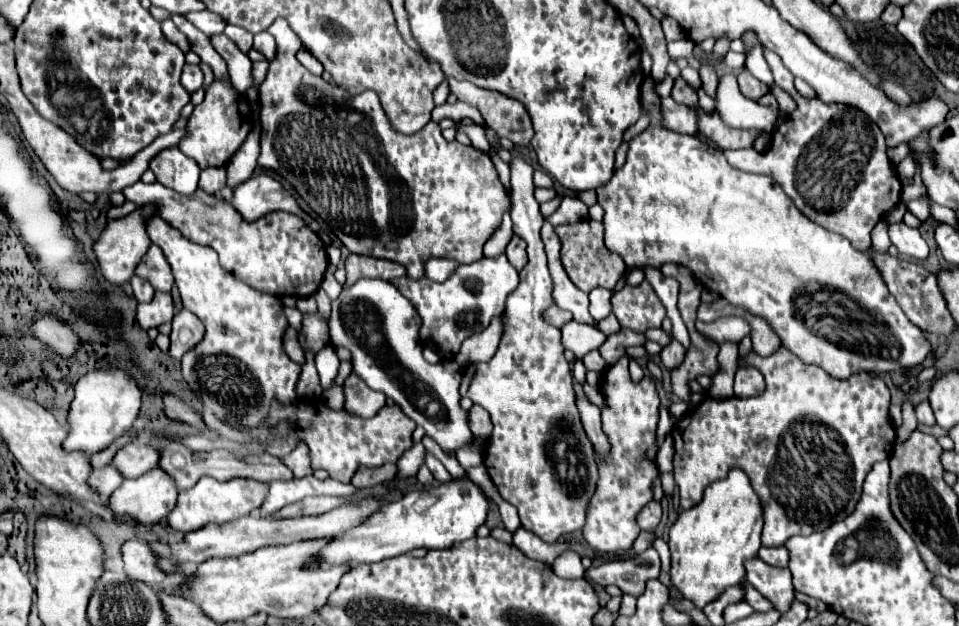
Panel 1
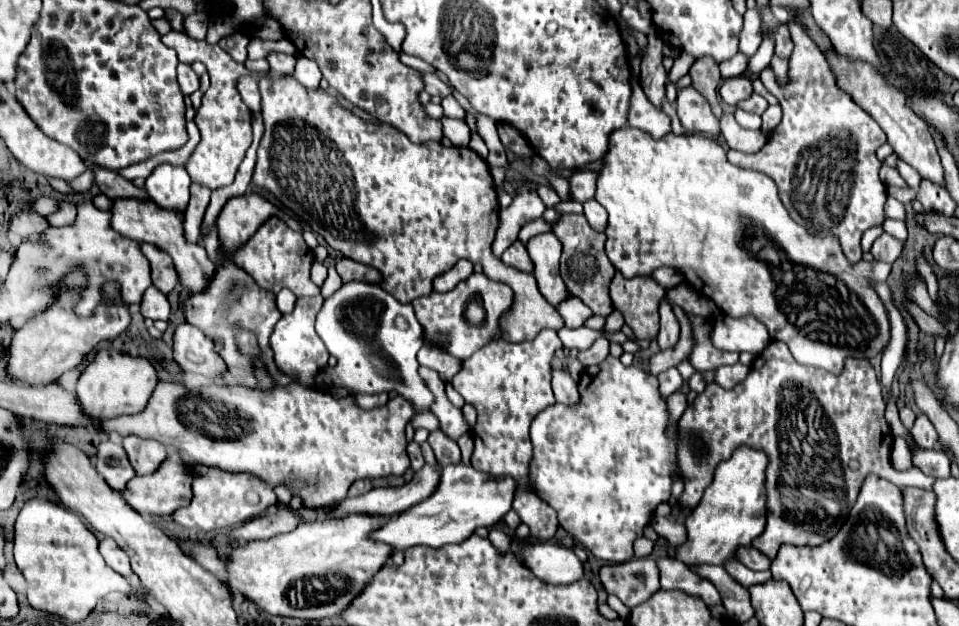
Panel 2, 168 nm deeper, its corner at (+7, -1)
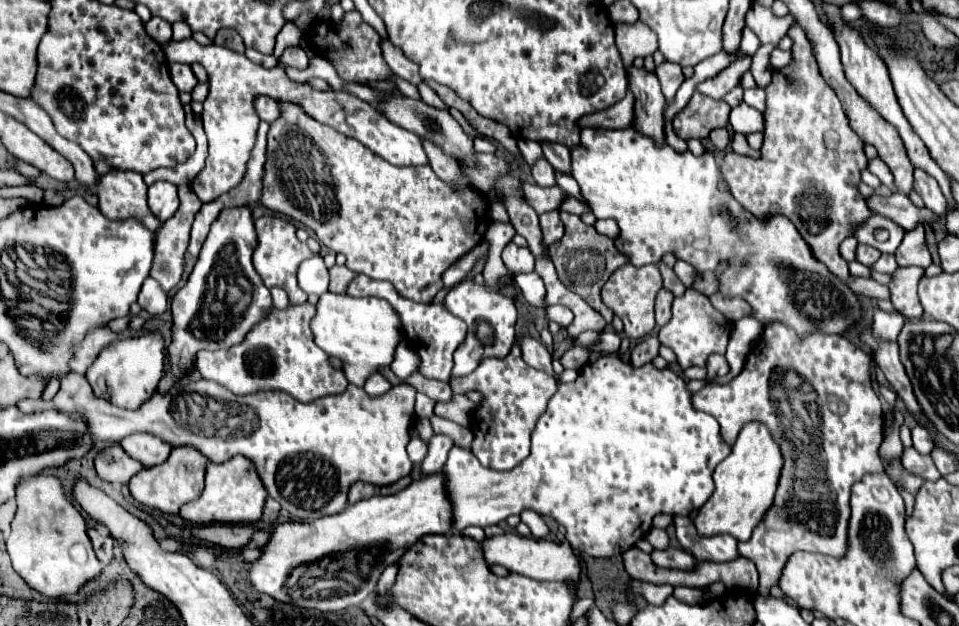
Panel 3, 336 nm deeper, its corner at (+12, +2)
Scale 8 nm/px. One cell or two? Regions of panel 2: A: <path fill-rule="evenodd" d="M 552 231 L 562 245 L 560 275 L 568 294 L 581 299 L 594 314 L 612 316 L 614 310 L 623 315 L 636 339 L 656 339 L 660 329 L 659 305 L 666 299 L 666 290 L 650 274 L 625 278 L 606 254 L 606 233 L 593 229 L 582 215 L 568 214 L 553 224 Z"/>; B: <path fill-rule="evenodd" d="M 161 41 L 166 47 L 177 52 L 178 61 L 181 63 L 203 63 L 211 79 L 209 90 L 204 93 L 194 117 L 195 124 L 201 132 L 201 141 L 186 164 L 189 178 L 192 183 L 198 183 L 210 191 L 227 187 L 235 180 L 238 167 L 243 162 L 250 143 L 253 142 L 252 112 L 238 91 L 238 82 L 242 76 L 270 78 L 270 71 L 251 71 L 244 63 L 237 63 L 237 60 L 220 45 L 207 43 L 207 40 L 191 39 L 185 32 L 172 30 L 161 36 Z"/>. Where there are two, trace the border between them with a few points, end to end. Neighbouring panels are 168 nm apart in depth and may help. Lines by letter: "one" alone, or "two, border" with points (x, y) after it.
A: two, border (616, 270), (608, 286), (609, 297), (614, 309)
B: one

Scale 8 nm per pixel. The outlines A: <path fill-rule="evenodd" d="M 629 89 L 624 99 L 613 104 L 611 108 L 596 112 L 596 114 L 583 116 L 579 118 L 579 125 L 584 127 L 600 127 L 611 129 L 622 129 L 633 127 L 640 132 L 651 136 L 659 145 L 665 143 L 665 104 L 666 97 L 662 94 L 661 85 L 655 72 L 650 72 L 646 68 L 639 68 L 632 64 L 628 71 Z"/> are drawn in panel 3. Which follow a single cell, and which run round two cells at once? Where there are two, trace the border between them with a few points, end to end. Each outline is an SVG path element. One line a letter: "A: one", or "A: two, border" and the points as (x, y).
A: two, border (629, 88), (634, 98), (632, 126)

